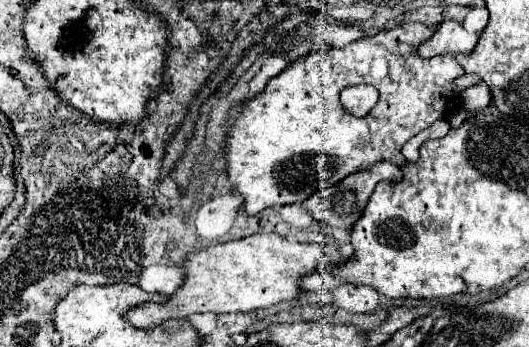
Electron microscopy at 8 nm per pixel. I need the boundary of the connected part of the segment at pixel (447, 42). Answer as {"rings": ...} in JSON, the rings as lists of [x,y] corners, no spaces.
{"rings":[[[445,20],[435,28],[429,40],[419,44],[419,56],[433,58],[439,54],[457,54],[457,52],[469,54],[475,48],[477,40],[479,36],[467,32],[461,22]]]}

